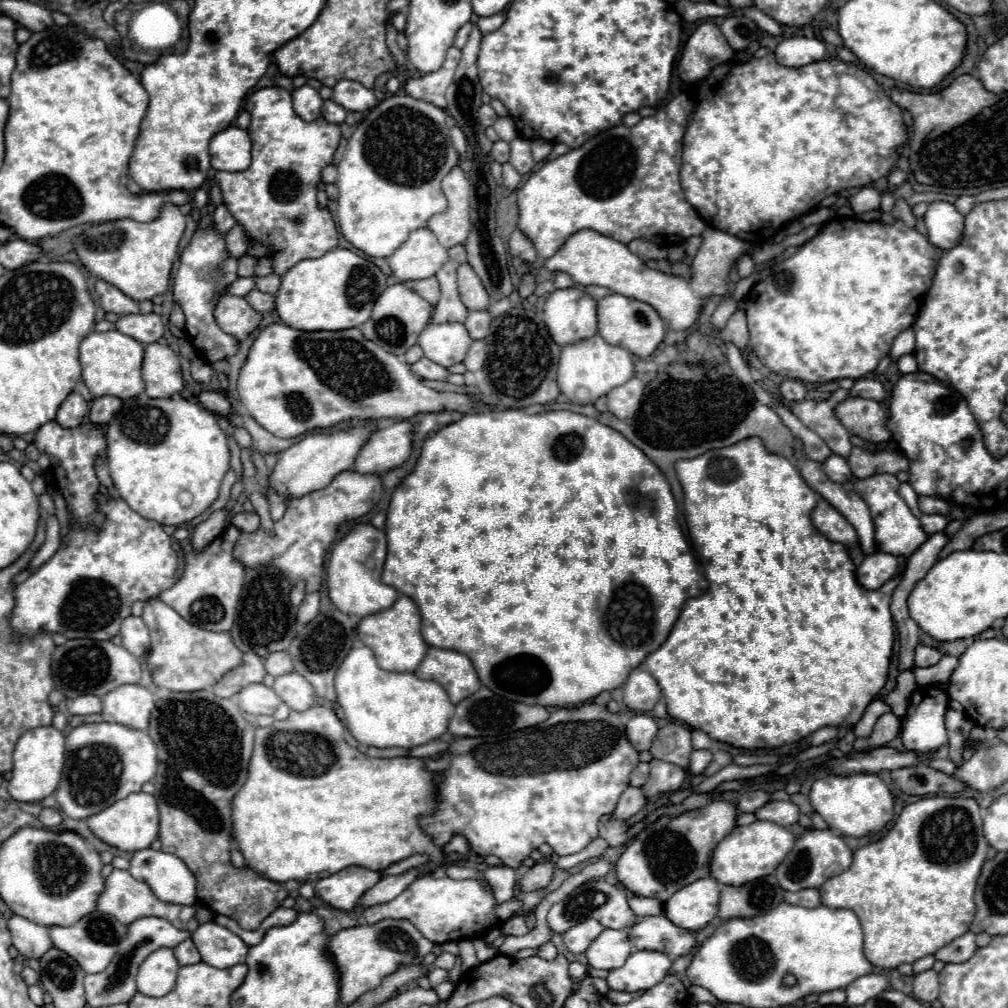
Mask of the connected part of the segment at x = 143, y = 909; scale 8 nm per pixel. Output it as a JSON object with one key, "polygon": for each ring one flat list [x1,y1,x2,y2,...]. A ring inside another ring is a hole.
{"polygon":[[113,870,109,874,109,878,105,880,105,890,97,900,97,910,121,920,121,924,131,924,133,920,137,920,141,916,157,916,157,918,169,920,175,928,181,928,181,930,185,930,185,926,191,918,197,918,199,922,213,920,213,912,203,904,193,904,193,906,167,906,167,904,163,904,161,900,157,900,153,896,153,892,149,890,149,886,145,882,135,880,127,870]]}

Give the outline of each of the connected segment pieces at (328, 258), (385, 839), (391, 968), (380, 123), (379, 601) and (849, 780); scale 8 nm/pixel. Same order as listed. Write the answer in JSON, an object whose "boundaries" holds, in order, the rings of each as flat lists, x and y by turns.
{"boundaries":[[[333,248,317,260,301,260,281,278,277,314,295,330,345,330,369,320,377,296,387,288,385,274,367,258,347,248]],[[313,704,309,710,303,712,291,712,287,720,273,722,267,728,257,728,255,730,255,748,249,760,249,772,247,772,247,782,241,786,241,790,233,798,233,840,237,842,237,848,245,856,245,862,251,870,257,874,273,880,273,882,287,882,287,880,299,880,299,882,315,882,325,876,331,876,333,872,339,872,341,868,347,866,363,866,369,870,385,870,387,866,411,856,411,854,425,854,431,858,433,864,441,866,445,864,445,854,439,846,433,844,433,840,423,834,423,830,417,826,417,816,429,814,435,808,435,792,433,792,433,782,431,782,431,772,423,768,421,758,371,758,357,748,349,746,343,738,343,724,329,706]],[[381,920,371,926,355,926,339,930,327,942,327,954,335,956,335,966,339,970,339,1000,349,1006,361,994,377,988,381,980,393,974,405,964,421,964,433,950,429,942,411,922,407,920]],[[393,94,367,112,357,124,353,136,347,140,347,152,337,164,337,220,341,234,357,250,373,258,391,256,411,232,423,228,435,214,445,212,447,200,441,192,441,180,457,166,459,154,453,148,449,128,445,124,445,110,431,102,411,98,407,94]],[[357,524,353,526,331,550,327,564,327,590,331,602,345,614,357,614,359,618,369,616,373,612,381,612,381,608,389,608,393,600,397,600,397,590,381,582,381,572,387,556,387,540,385,532,375,528,373,524]],[[829,774,813,782,809,798,813,810,829,824,829,828,837,830,841,836,871,836,875,832,881,832,893,818,893,796,877,774]]]}

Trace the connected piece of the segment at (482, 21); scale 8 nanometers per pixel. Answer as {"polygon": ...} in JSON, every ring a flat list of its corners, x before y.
{"polygon":[[503,10,503,12,499,12,499,14,493,14,493,16,479,18,477,26,479,26,479,30,481,30,483,34,487,34,487,32,493,32,493,30,497,30,497,28,499,28,499,26,505,22,505,18,507,18,507,12]]}

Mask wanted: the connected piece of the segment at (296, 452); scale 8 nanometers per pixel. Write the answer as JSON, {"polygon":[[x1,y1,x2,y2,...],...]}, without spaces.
{"polygon":[[363,428,339,430,331,434,309,434,301,442,283,450,269,476,269,488,273,488,283,500,301,498,313,490,321,490,333,482,333,478,349,470,355,462,359,448,365,444,369,434]]}

